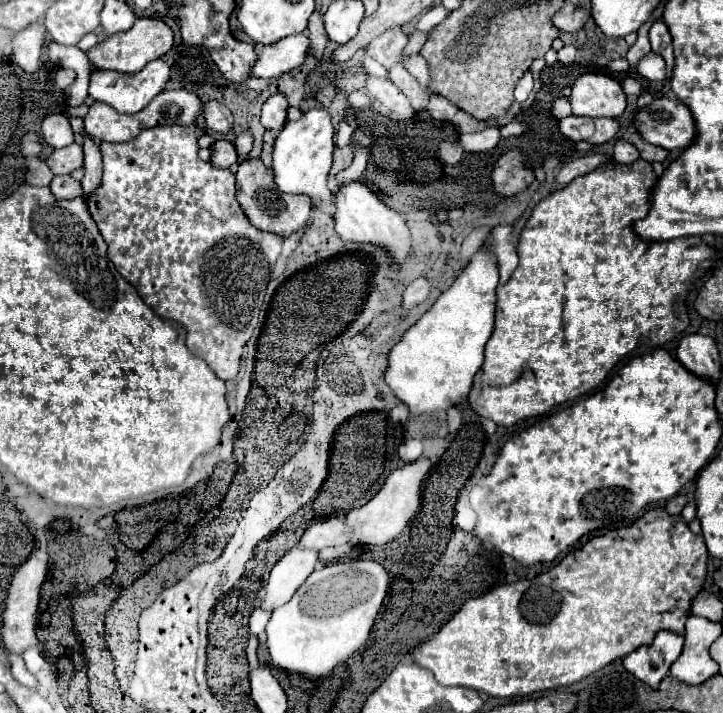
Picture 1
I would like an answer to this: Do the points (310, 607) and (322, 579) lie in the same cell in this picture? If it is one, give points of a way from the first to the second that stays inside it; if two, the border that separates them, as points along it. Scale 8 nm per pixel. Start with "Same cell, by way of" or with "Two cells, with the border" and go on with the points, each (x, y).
Same cell, by way of (320, 593)

